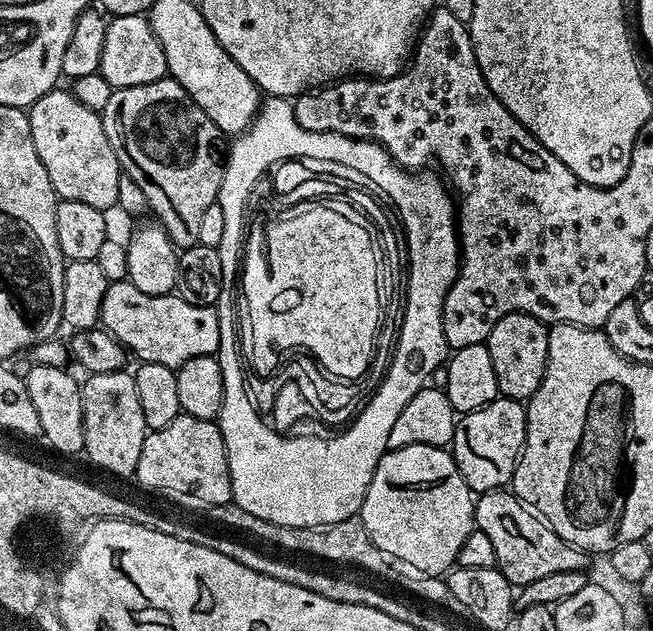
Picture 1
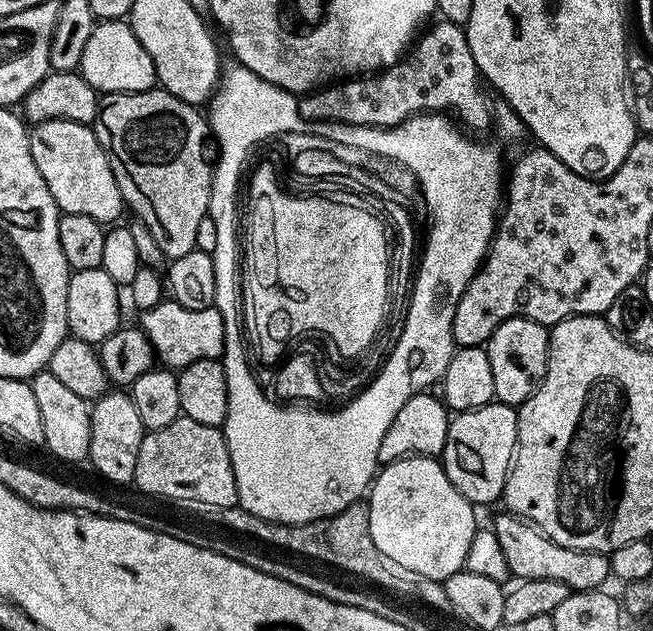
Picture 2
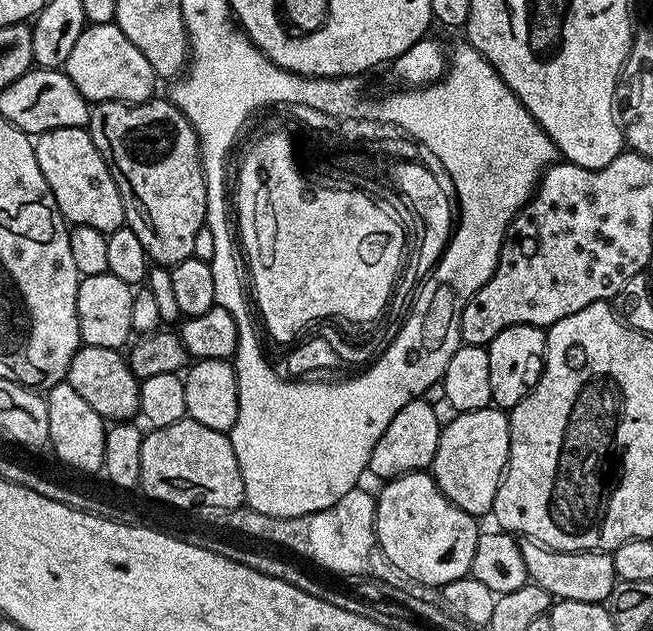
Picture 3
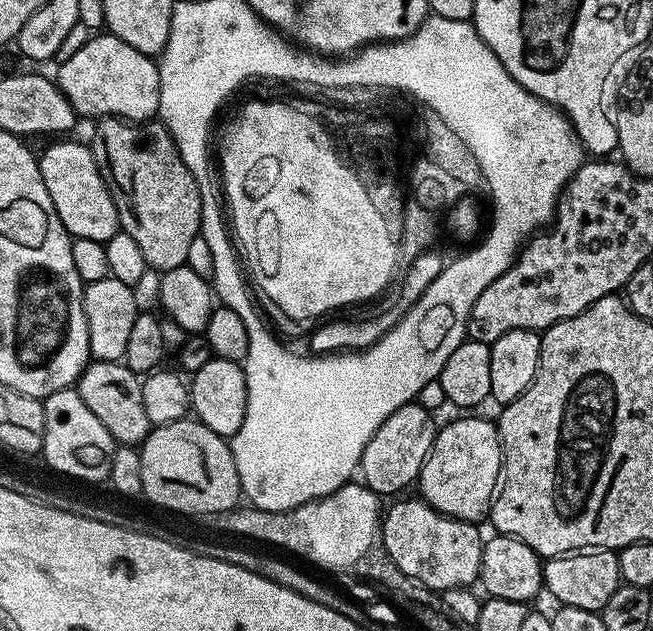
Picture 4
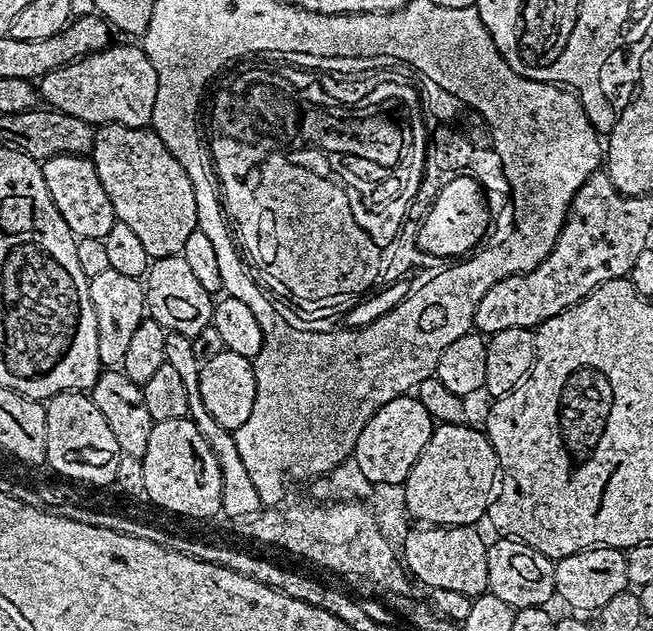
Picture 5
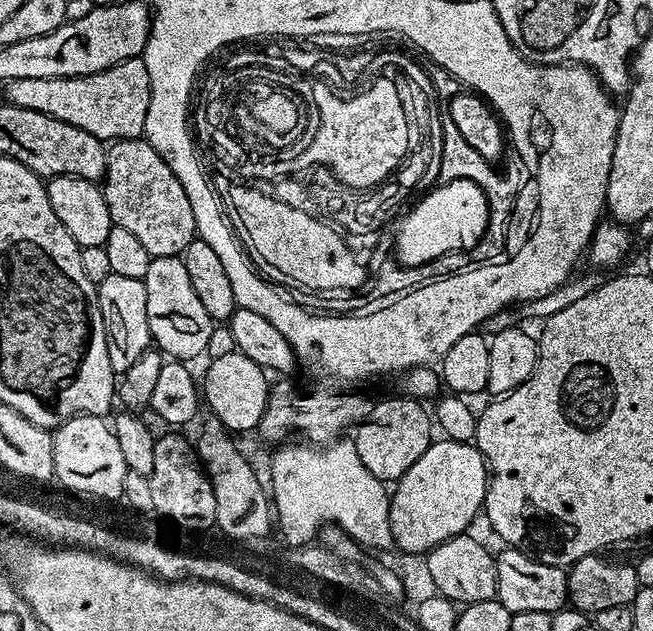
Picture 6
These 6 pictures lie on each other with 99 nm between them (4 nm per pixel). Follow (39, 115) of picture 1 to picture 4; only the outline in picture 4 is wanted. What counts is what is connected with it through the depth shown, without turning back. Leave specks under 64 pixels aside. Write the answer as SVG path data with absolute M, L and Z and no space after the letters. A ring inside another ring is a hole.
M72 138L57 139L60 140L57 144L39 153L42 182L46 182L46 190L50 190L50 202L54 202L54 210L58 210L58 218L62 218L62 226L66 226L69 236L106 242L121 231L114 198L98 170L91 147L87 143L79 144L76 140L68 139Z

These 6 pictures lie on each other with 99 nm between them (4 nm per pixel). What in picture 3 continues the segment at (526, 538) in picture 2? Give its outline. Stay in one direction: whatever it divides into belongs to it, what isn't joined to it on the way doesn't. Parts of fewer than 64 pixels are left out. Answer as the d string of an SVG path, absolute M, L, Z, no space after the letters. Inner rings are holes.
M525 539L520 549L526 562L529 581L542 586L542 590L549 592L556 600L604 604L618 583L614 562L609 553L559 552L553 548L543 547L530 539Z

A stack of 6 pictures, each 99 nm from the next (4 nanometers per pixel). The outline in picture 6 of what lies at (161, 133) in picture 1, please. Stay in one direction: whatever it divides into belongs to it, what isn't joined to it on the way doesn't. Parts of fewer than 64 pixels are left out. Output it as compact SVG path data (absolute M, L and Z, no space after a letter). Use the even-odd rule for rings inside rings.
M118 140L108 148L108 174L102 181L102 191L113 225L135 234L153 258L180 256L184 247L197 239L194 210L190 210L182 182L147 140Z

